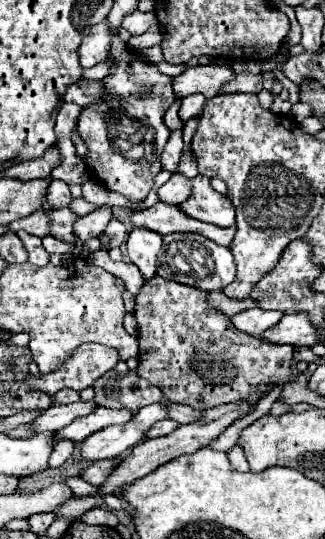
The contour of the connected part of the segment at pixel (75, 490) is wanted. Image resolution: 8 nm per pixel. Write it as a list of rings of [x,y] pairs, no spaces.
[[[80,477],[69,478],[65,481],[65,483],[70,487],[72,493],[76,496],[95,495],[98,493],[98,487],[94,487],[89,483],[86,483]]]

